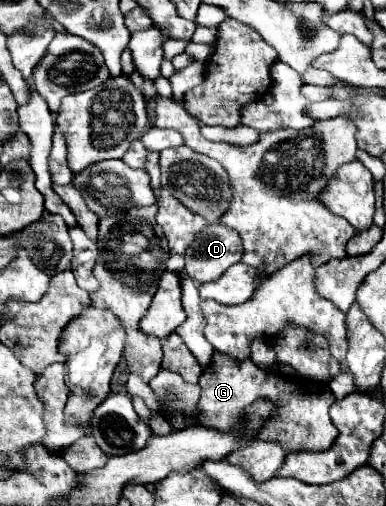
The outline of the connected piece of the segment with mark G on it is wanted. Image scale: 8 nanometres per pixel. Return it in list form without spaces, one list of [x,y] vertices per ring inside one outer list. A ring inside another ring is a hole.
[[[216,352],[200,376],[200,388],[200,422],[220,432],[238,432],[238,426],[246,424],[246,408],[258,400],[270,400],[276,406],[274,416],[260,426],[256,438],[276,440],[284,446],[286,452],[300,452],[326,450],[338,436],[338,430],[328,416],[328,408],[334,402],[334,396],[324,384],[316,386],[314,382],[258,368],[252,360],[240,362]]]

